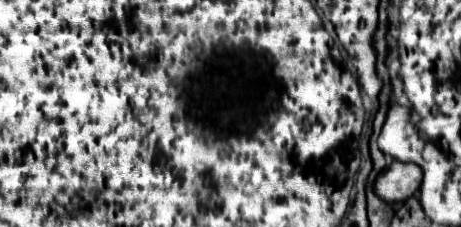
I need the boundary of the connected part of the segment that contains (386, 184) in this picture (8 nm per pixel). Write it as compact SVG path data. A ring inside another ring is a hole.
M394 161L374 181L376 195L386 203L404 201L414 195L422 181L422 169L414 163Z

